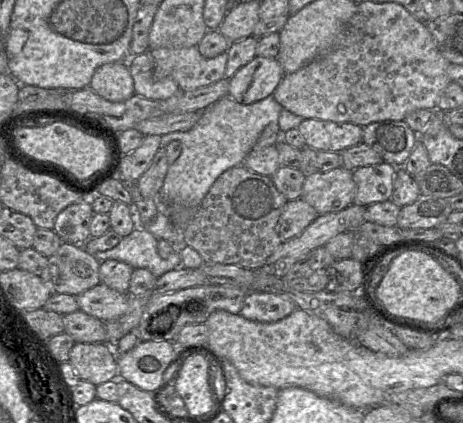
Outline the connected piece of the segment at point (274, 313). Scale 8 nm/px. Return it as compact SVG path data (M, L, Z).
M250 292L240 315L248 320L261 323L274 323L290 315L296 309L290 299L267 292Z

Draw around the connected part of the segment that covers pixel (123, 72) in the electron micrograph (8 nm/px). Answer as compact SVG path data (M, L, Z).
M128 61L99 66L95 70L88 87L111 102L122 102L129 99L135 94L135 91Z

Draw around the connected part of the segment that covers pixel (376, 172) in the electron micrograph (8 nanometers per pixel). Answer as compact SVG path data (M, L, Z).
M387 162L356 168L353 171L353 180L356 183L353 204L369 206L390 200L396 170L397 167Z

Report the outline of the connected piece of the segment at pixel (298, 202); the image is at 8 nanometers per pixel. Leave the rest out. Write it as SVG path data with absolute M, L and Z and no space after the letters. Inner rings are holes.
M301 198L287 201L279 217L277 233L282 241L300 235L317 217L318 212Z

